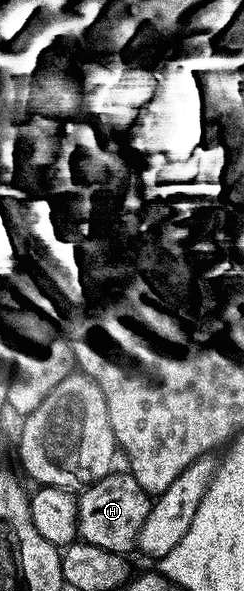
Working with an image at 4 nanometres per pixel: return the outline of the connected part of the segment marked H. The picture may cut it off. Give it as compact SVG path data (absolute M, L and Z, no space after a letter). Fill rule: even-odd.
M113 470L79 493L76 502L76 530L79 539L103 550L128 554L131 548L137 547L136 539L142 530L142 522L146 522L146 514L151 508L149 493L138 486L132 473Z

